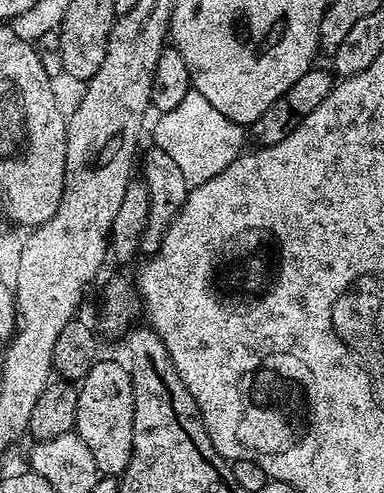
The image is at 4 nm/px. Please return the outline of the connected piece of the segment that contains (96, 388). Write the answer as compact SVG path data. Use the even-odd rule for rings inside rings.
M99 358L77 385L76 422L74 431L88 446L102 476L121 477L132 458L134 433L134 391L130 369L118 360Z

